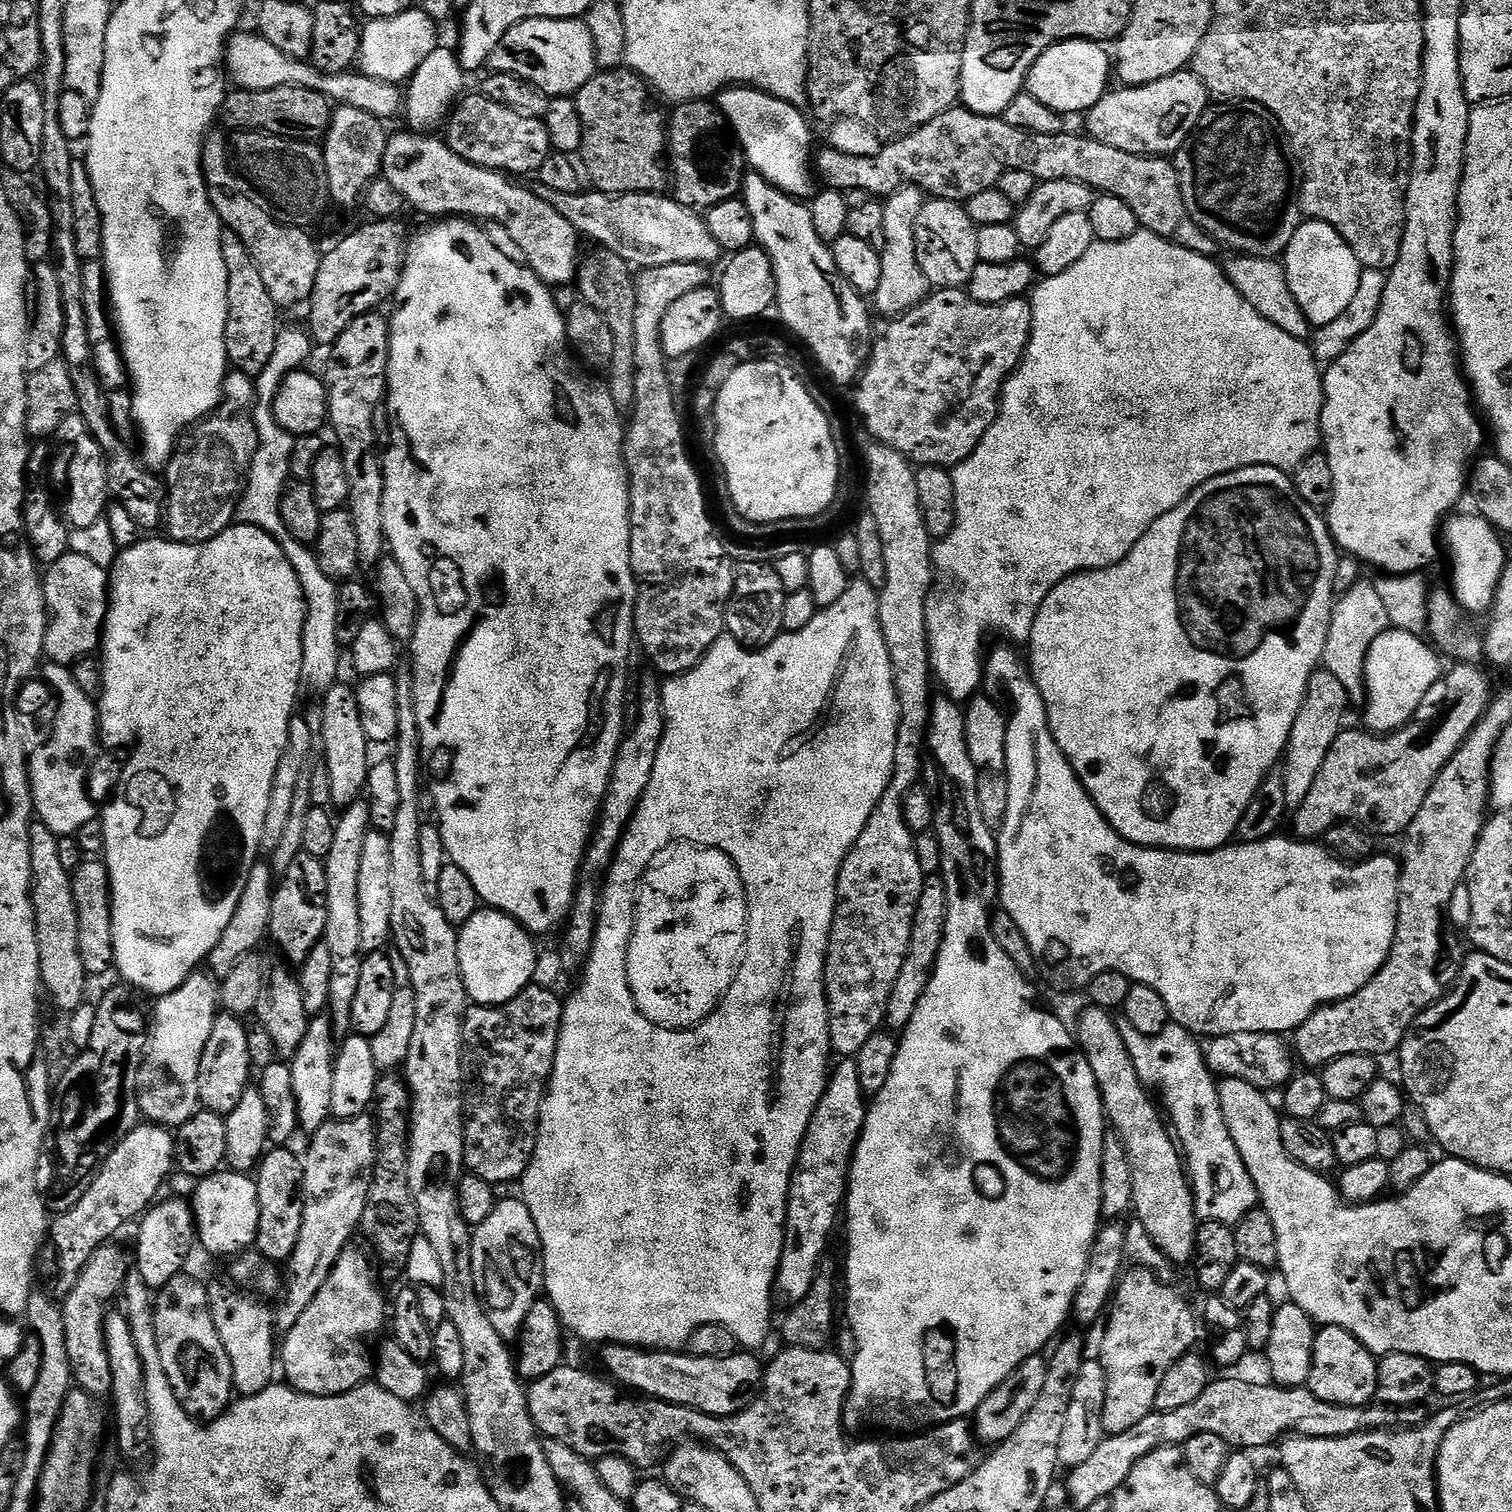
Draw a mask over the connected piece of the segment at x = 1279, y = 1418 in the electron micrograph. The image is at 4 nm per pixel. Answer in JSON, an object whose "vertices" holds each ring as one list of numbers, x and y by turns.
{"vertices":[[1213,1379,1206,1390,1202,1390,1202,1395,1194,1398,1194,1402,1189,1402,1187,1406,1169,1412,1154,1410,1142,1418,1138,1426,1130,1426,1128,1432,1117,1436,1105,1435,1098,1450,1094,1450,1094,1455,1087,1462,1082,1462,1082,1466,1067,1473,1069,1502,1076,1510,1083,1510,1102,1498,1115,1496,1130,1476,1130,1470,1134,1470,1136,1463,1146,1458,1146,1454,1159,1448,1182,1446,1194,1438,1194,1434,1218,1434,1218,1438,1226,1438,1229,1449,1253,1450,1268,1448,1272,1443,1275,1445,1293,1434,1306,1438,1346,1438,1357,1436,1360,1432,1417,1428,1430,1415,1429,1409,1424,1406,1389,1408,1379,1402,1362,1406,1338,1406,1322,1402,1322,1398,1315,1396,1306,1386,1281,1388,1275,1383,1267,1383]]}

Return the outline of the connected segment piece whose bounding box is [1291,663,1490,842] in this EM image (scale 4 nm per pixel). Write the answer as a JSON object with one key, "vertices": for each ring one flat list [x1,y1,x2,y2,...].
{"vertices":[[1464,663,1452,667,1449,672,1447,669,1442,680,1448,687,1448,709,1444,712,1444,720,1438,721,1433,728,1409,722,1403,728,1383,735,1359,727,1340,731,1338,738,1334,738,1330,754,1326,754,1326,762,1322,762,1314,777,1310,794,1295,805,1291,820,1296,831,1293,833,1299,839,1319,841,1334,825,1349,822,1359,824,1377,837,1399,837,1408,831,1422,802,1426,802,1426,794,1430,794,1430,786,1434,786,1434,778,1442,774,1446,762,1462,742,1466,742,1488,708,1490,691,1484,668]]}

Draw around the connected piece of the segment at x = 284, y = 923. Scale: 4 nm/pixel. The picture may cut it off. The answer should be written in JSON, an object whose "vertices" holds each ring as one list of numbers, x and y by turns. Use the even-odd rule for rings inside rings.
{"vertices":[[302,851,294,862,290,862,272,893,268,930,271,939,280,943,283,957,296,966,304,964,310,950,321,943,326,930,326,870,323,860]]}

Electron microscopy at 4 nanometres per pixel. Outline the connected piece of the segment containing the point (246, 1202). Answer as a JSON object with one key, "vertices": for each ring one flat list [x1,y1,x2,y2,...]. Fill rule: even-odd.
{"vertices":[[221,1170,203,1177,194,1198,191,1199,195,1214,199,1245,216,1256,232,1258,245,1253,255,1245,258,1228,258,1190,255,1179,247,1173]]}

